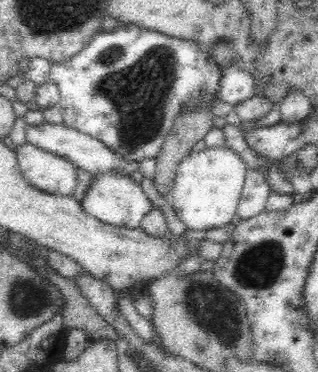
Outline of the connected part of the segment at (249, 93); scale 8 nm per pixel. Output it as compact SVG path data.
M232 59L226 65L219 65L220 80L217 98L233 106L240 101L255 96L255 81L250 72L245 70L239 59Z

